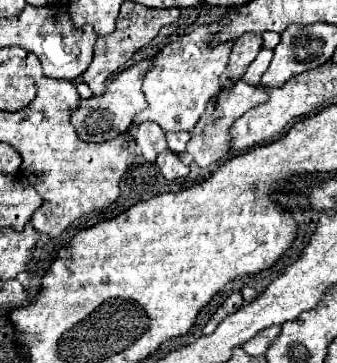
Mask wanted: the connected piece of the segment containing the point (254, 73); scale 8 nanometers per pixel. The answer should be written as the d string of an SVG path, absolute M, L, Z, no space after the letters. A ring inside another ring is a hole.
M261 48L259 54L257 54L257 58L247 66L247 70L241 76L241 80L247 82L247 84L253 84L253 86L259 86L263 72L269 68L269 62L271 62L271 50Z

